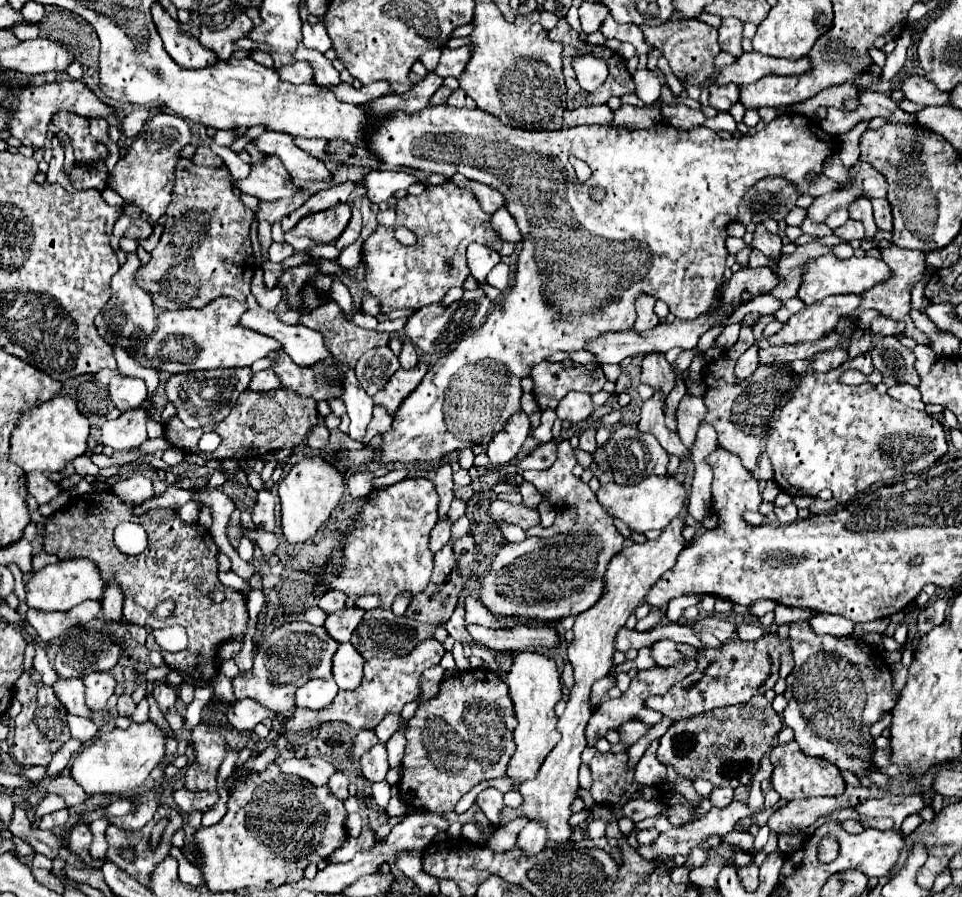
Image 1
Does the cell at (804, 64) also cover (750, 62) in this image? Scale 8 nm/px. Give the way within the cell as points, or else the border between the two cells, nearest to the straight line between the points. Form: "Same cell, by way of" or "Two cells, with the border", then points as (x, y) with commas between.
Same cell, by way of (777, 66)

